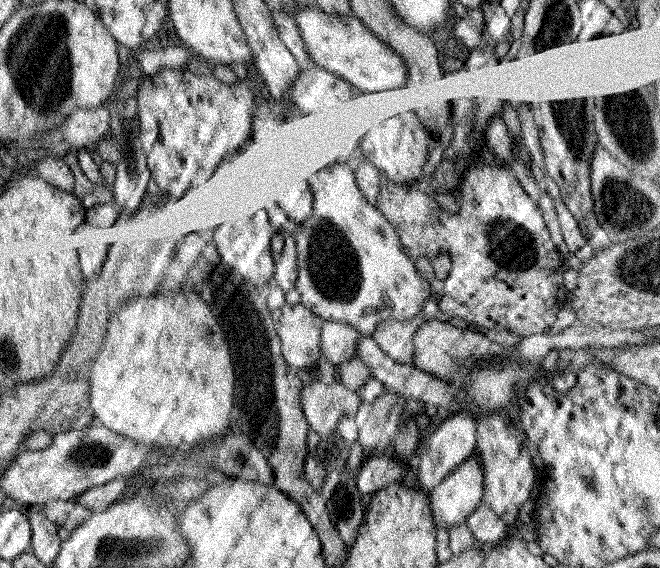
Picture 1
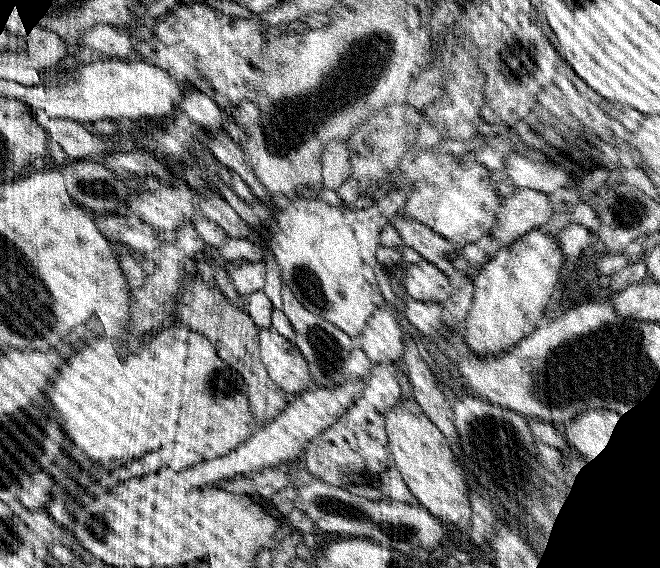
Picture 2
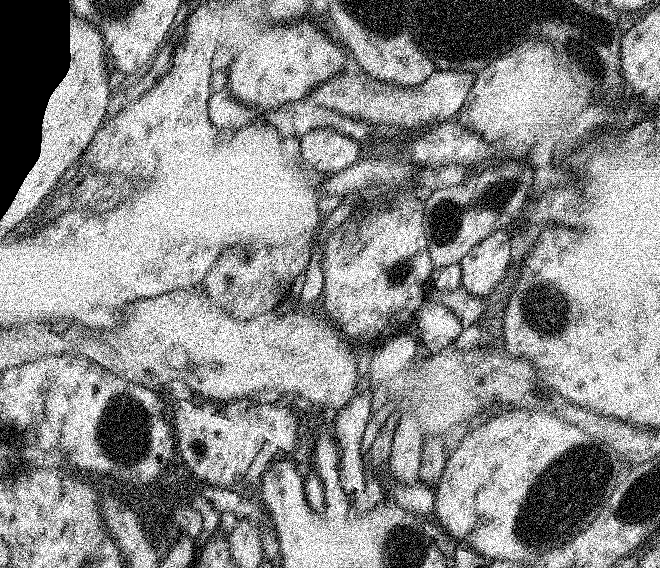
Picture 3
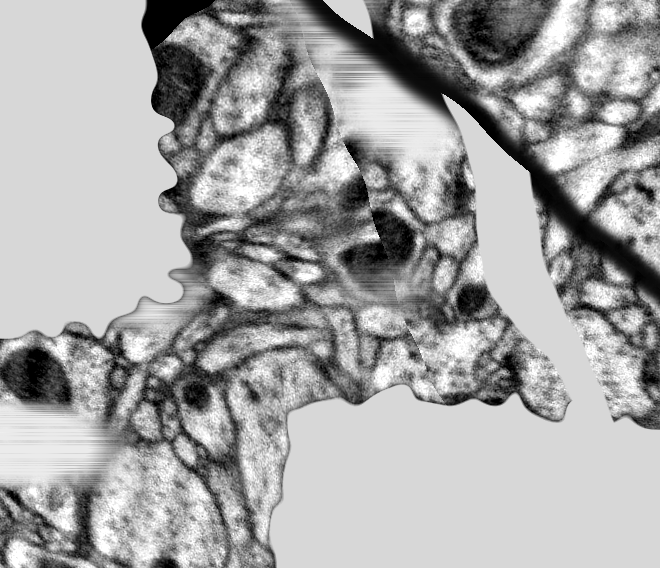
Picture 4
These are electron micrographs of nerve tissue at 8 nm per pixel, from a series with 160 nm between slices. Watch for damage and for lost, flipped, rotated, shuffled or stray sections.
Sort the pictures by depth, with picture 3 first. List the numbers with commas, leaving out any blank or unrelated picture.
3, 2, 1, 4

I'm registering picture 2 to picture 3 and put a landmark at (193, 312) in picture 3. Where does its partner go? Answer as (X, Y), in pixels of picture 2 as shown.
(385, 85)

